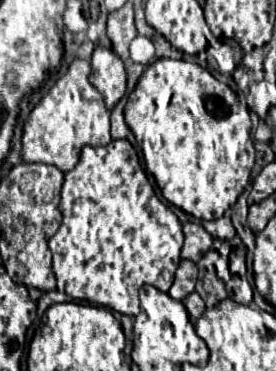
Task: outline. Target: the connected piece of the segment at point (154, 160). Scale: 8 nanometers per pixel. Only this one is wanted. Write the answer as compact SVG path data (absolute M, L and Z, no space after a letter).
M158 59L148 65L134 91L128 95L124 117L136 137L138 147L142 149L146 169L154 175L156 185L162 191L162 197L196 219L220 219L250 183L254 167L250 113L248 109L242 111L238 95L226 83L214 79L204 67L176 59Z

